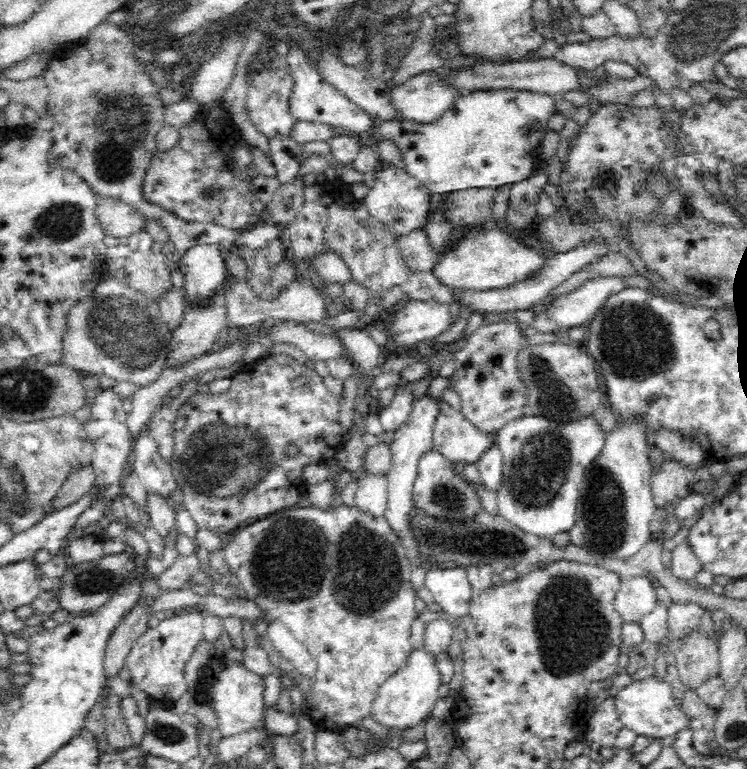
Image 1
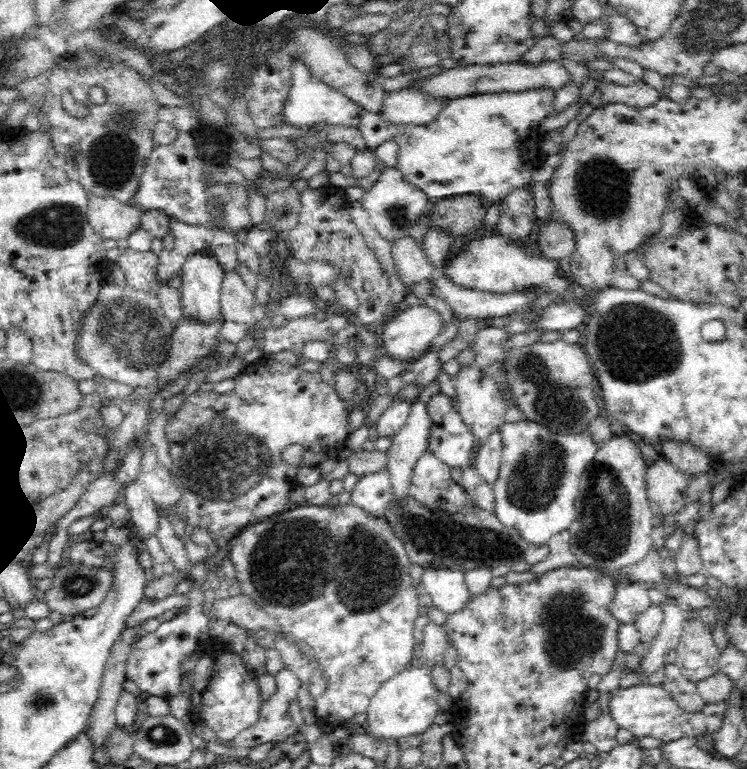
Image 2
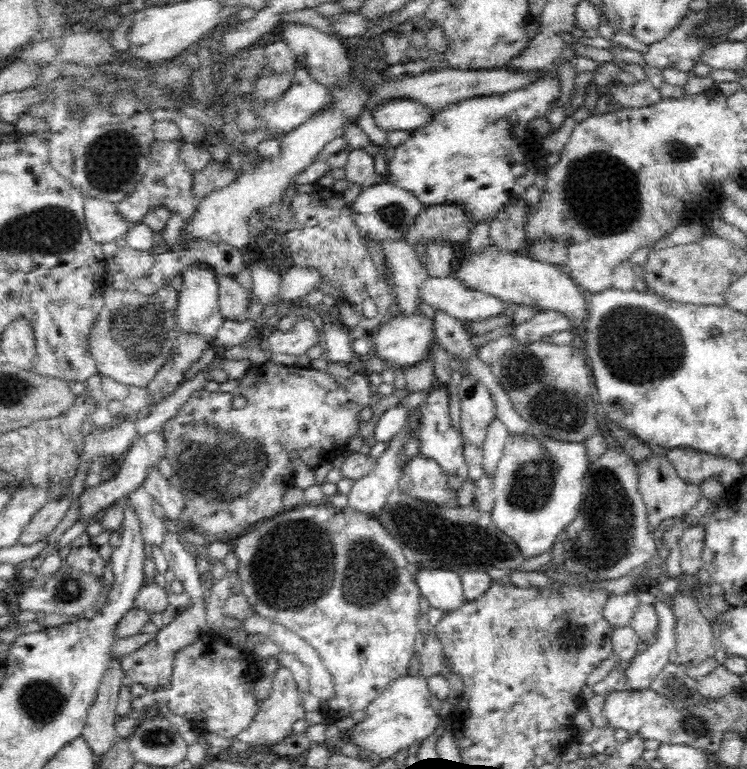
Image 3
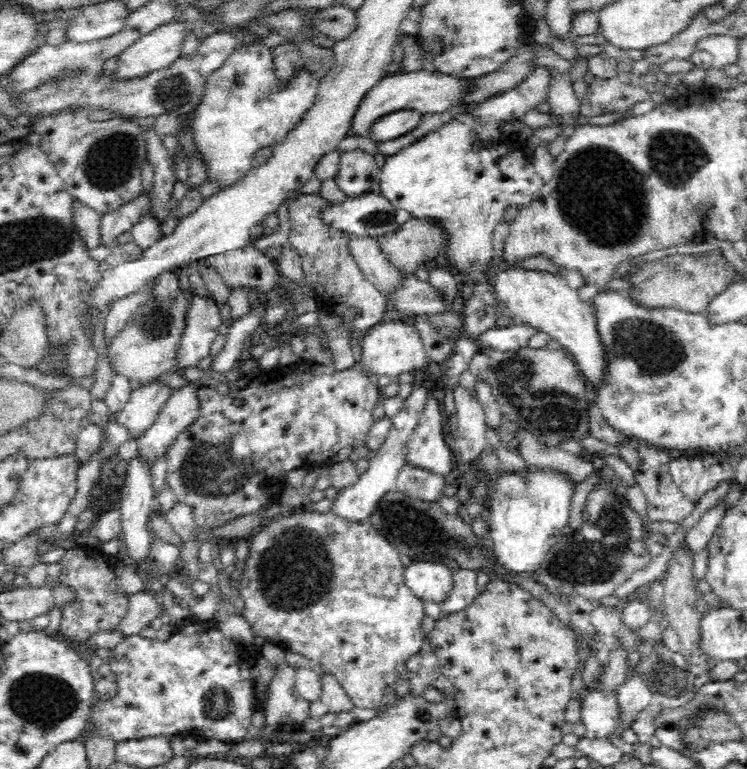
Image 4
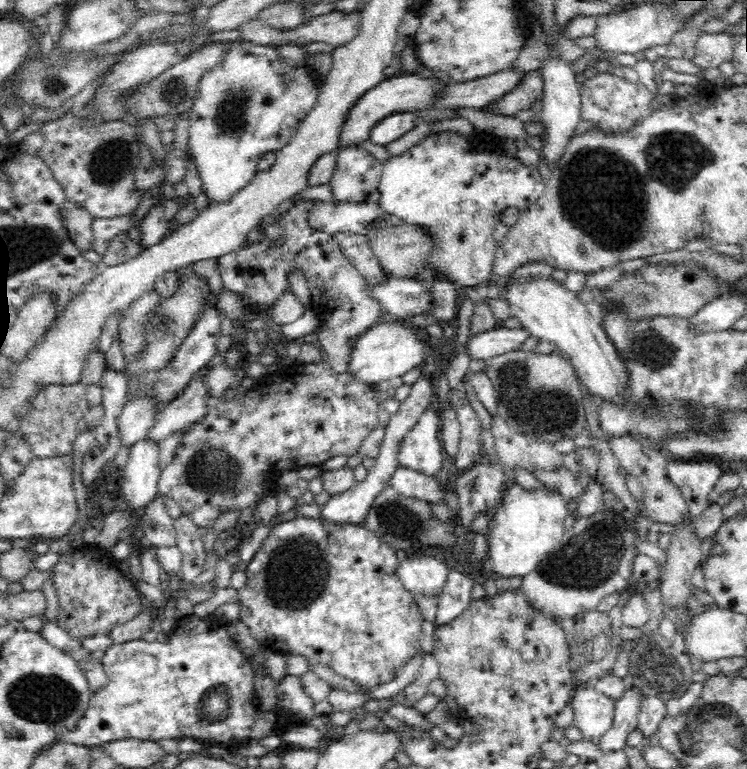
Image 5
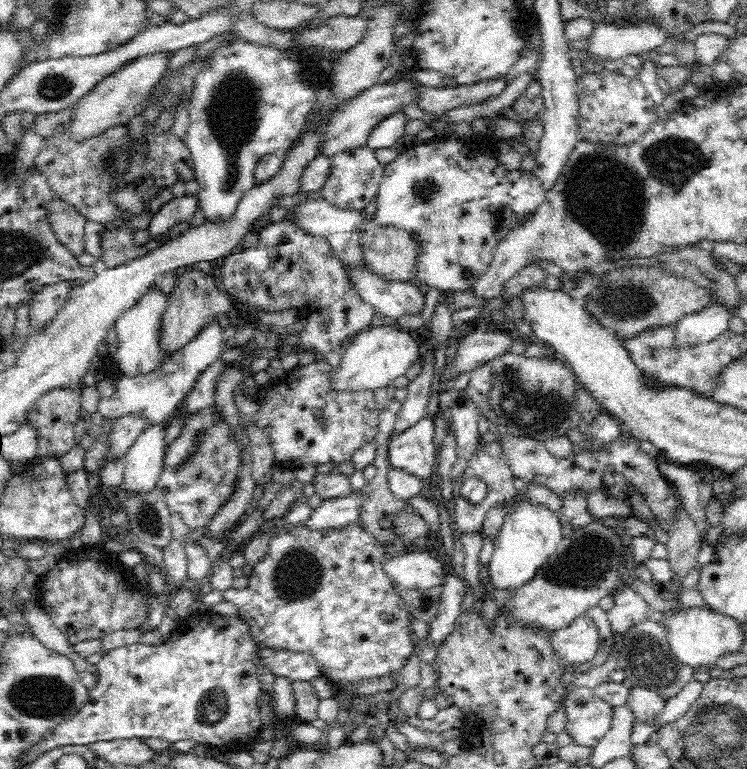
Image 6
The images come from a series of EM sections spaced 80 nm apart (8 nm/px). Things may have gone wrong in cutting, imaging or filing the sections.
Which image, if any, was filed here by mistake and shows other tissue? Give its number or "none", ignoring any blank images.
none

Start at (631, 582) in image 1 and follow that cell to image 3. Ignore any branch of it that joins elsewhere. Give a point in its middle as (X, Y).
(619, 609)

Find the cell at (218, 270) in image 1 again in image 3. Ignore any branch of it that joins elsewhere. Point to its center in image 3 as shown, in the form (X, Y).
(198, 314)

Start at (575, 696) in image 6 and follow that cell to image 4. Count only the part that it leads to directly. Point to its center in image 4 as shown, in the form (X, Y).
(600, 711)

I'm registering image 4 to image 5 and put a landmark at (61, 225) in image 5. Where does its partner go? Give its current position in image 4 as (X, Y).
(61, 225)

